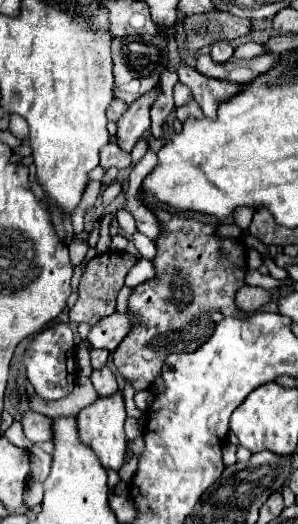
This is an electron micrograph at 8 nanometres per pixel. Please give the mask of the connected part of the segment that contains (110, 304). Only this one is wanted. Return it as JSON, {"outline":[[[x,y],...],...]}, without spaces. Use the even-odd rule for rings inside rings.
{"outline":[[[104,252],[96,258],[92,258],[86,264],[86,270],[80,278],[80,296],[76,300],[76,304],[70,308],[70,322],[72,324],[98,324],[102,318],[110,316],[116,312],[116,296],[120,292],[120,288],[124,286],[124,278],[130,272],[130,268],[138,262],[136,256],[128,254],[128,252]]]}

